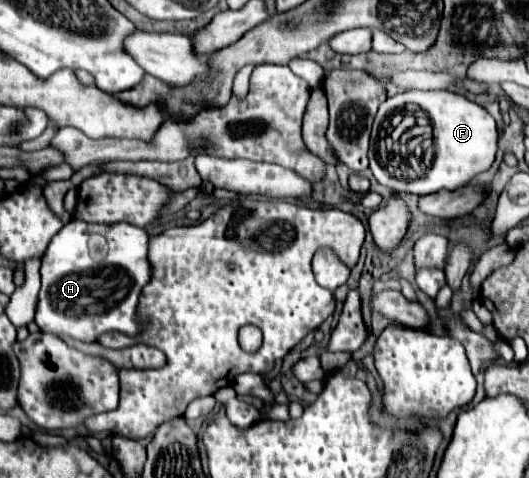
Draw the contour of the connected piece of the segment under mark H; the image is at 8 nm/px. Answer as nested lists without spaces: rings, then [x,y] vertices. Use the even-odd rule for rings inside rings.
[[[78,219],[66,223],[42,257],[38,327],[44,333],[66,335],[84,343],[94,343],[110,331],[140,335],[144,329],[144,319],[138,319],[140,291],[152,279],[148,243],[150,235],[130,223],[92,225]]]

